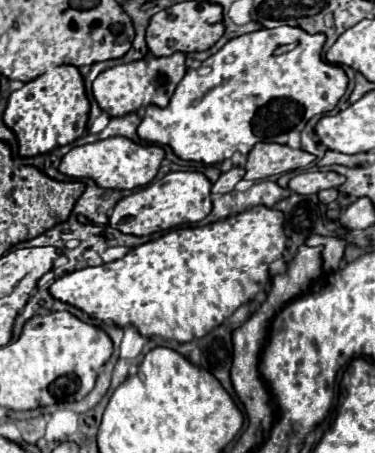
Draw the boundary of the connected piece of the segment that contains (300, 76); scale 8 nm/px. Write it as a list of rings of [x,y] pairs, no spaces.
[[[278,26],[272,30],[262,28],[228,40],[216,54],[202,62],[202,66],[212,68],[210,74],[202,76],[190,68],[176,86],[166,108],[146,108],[146,114],[138,126],[138,136],[146,142],[168,144],[182,160],[204,164],[218,164],[226,158],[232,158],[234,152],[246,156],[258,142],[286,144],[292,130],[302,132],[312,116],[334,110],[346,92],[348,76],[344,70],[322,60],[324,42],[324,34],[306,34],[296,26]]]

